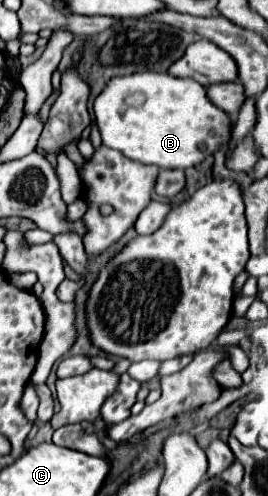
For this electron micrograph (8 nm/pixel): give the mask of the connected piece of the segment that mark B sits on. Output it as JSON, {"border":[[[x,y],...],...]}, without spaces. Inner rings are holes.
{"border":[[[155,71],[111,79],[95,99],[95,119],[107,147],[161,169],[201,165],[229,141],[233,127],[231,117],[207,97],[201,83]]]}

